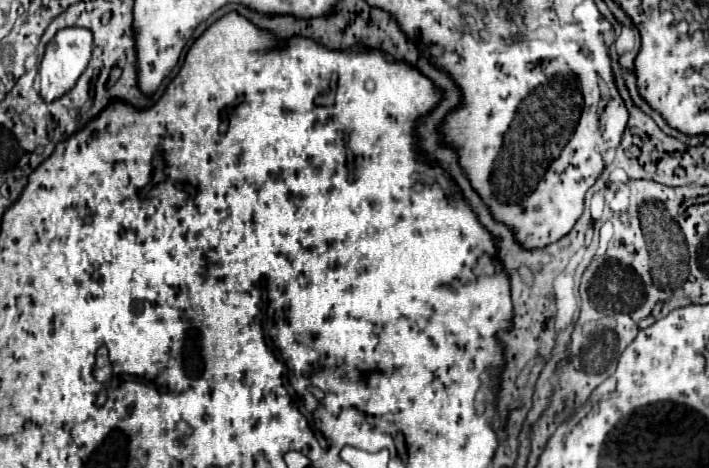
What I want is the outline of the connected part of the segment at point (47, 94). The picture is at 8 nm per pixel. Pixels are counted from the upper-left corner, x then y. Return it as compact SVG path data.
M71 26L71 28L61 28L55 34L55 38L47 44L45 54L43 54L43 60L39 64L41 98L45 102L51 102L51 100L61 98L65 92L69 92L75 86L77 78L87 68L87 62L91 58L91 50L93 50L93 32L89 28Z

